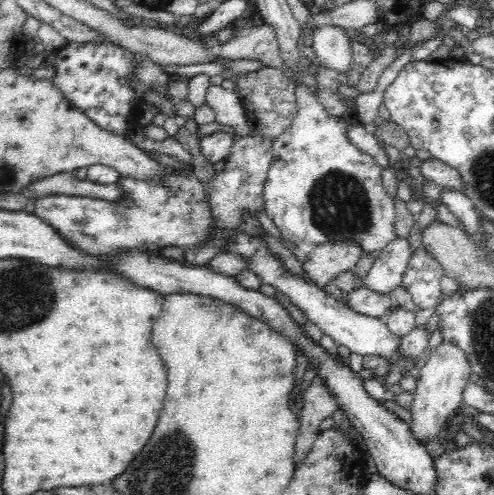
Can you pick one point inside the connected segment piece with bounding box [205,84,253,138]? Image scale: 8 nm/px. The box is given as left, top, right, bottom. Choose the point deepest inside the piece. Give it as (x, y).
(226, 103)

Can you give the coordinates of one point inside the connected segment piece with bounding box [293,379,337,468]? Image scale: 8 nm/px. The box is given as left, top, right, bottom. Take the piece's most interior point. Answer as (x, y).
(318, 403)

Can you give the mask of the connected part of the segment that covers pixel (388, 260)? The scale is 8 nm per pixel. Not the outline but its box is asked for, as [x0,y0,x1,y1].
[364,236,411,295]

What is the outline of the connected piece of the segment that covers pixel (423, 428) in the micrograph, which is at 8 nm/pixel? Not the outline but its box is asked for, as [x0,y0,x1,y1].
[410,342,472,445]

